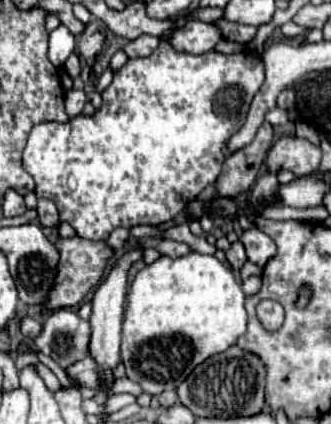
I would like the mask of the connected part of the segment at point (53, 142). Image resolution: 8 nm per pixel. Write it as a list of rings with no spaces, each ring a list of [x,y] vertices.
[[[162,42],[150,56],[146,58],[134,58],[128,60],[116,74],[112,84],[104,90],[104,98],[102,98],[102,108],[86,118],[86,116],[76,116],[72,120],[68,120],[66,124],[56,124],[56,122],[42,122],[38,126],[32,128],[26,148],[24,148],[24,156],[22,156],[22,164],[24,170],[34,178],[36,182],[36,196],[40,198],[48,198],[56,204],[58,212],[60,212],[60,220],[70,222],[70,226],[76,230],[78,236],[88,238],[88,240],[108,240],[110,232],[118,226],[130,228],[130,226],[138,226],[138,224],[164,224],[174,220],[174,216],[178,216],[184,210],[184,202],[196,198],[208,184],[214,184],[222,162],[228,156],[228,148],[226,142],[228,138],[240,130],[240,126],[244,124],[244,118],[248,114],[250,102],[256,96],[256,92],[260,90],[264,82],[264,66],[262,66],[262,58],[254,52],[240,52],[240,54],[218,54],[218,52],[206,52],[206,54],[180,54],[176,52],[168,42]]]

